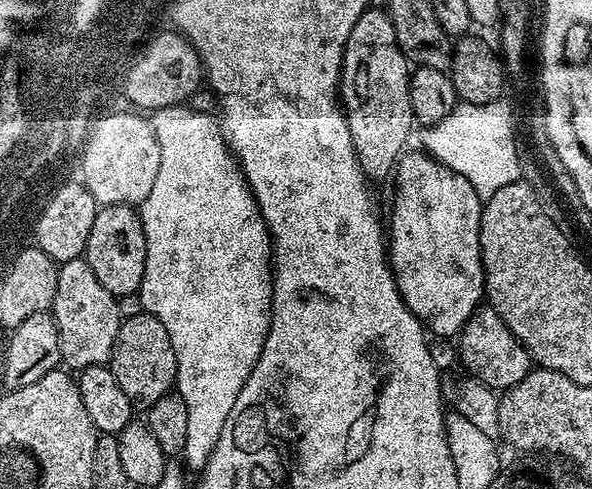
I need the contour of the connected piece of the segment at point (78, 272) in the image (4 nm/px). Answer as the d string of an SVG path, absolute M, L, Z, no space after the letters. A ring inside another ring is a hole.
M84 257L72 258L58 265L51 313L59 332L61 362L66 367L80 372L88 366L108 363L123 321L117 300L118 295L107 292L107 288L99 284L99 276L91 272Z

